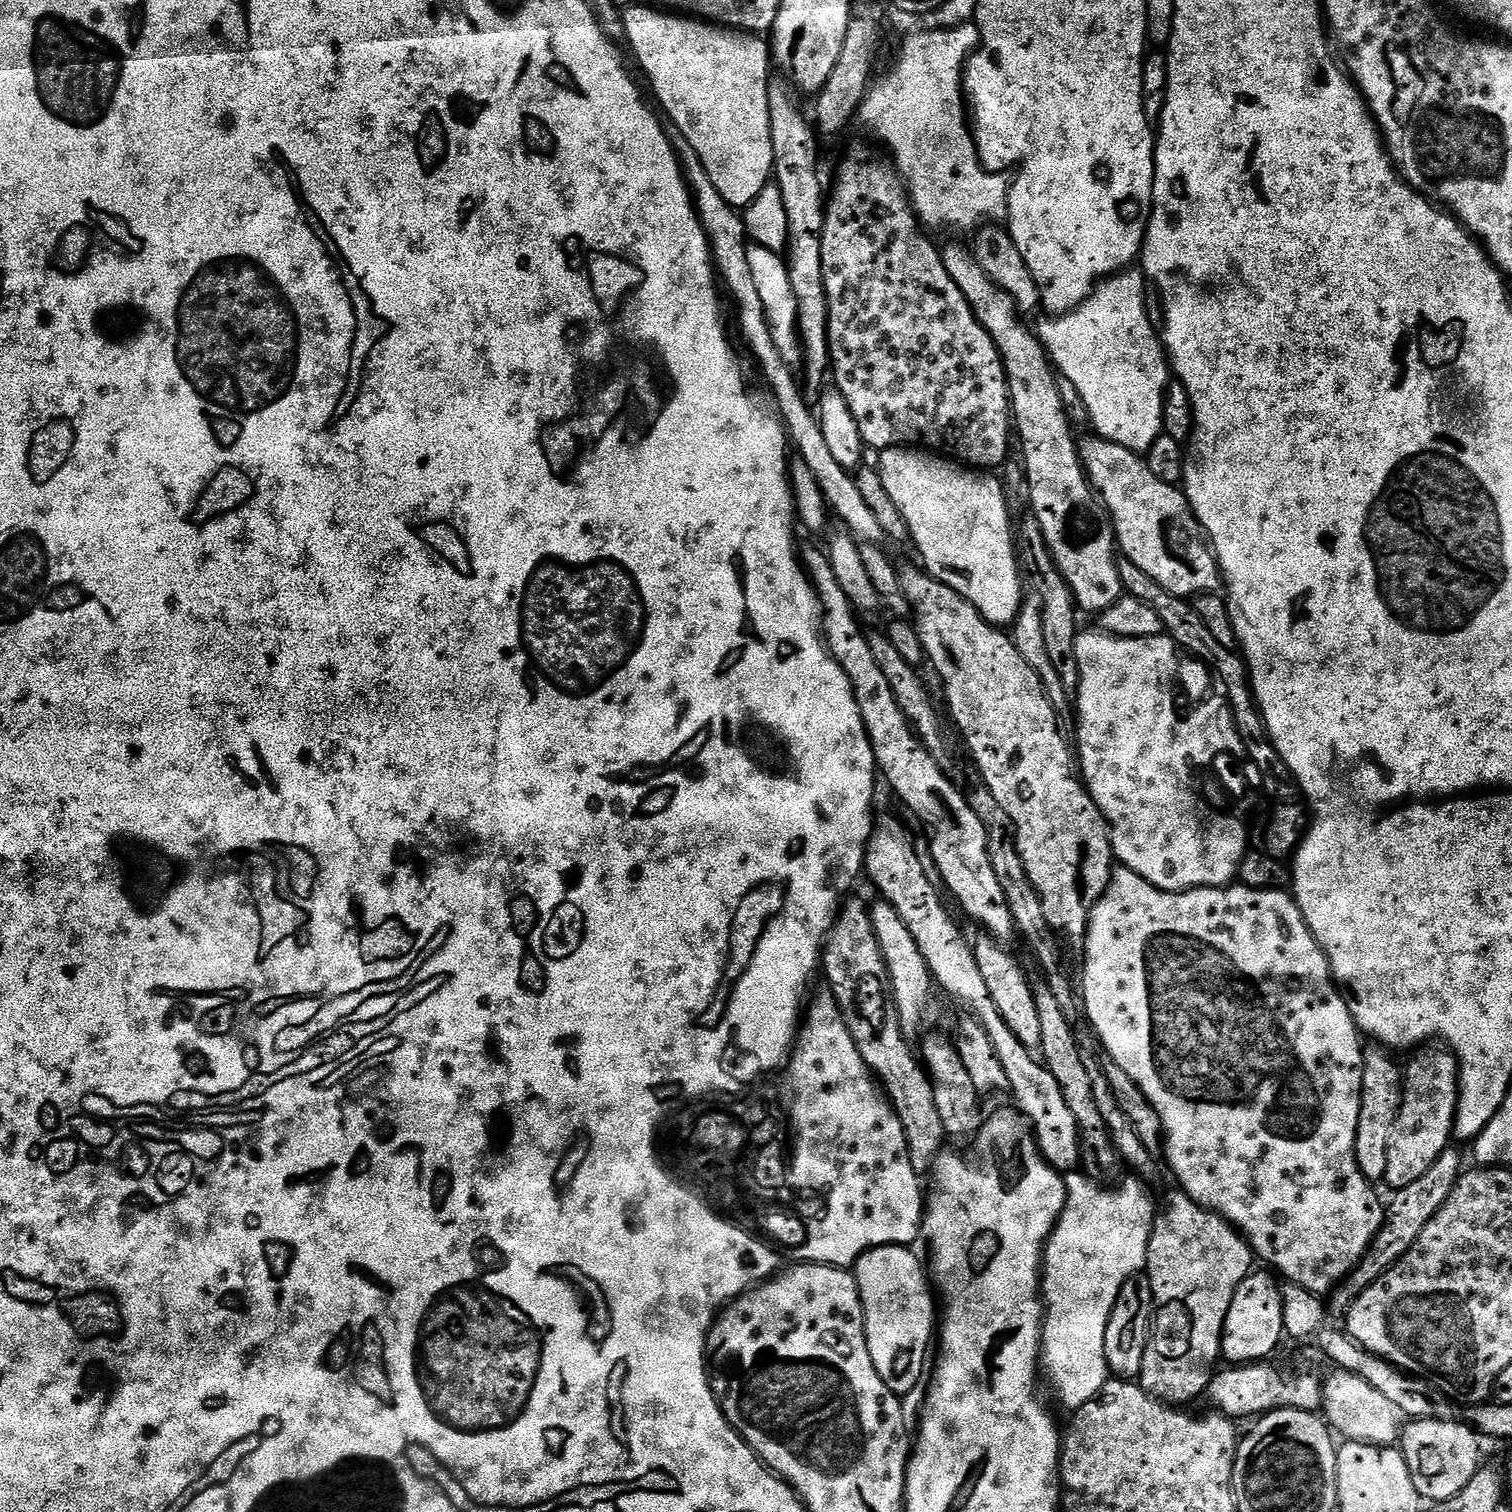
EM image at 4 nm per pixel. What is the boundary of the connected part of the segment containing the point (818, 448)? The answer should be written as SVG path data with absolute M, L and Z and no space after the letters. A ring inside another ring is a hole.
M679 134L672 136L672 144L676 148L676 157L680 159L680 166L684 170L684 178L688 181L688 190L692 193L692 203L696 205L696 212L700 215L700 222L704 226L704 232L708 236L708 244L712 248L712 259L715 271L719 279L728 286L732 294L732 300L736 303L736 320L740 323L740 332L748 342L753 356L760 363L760 372L768 379L772 392L776 395L775 405L779 415L783 418L788 429L794 448L798 451L799 459L810 466L810 474L818 478L818 486L822 486L822 494L828 499L831 509L848 526L847 531L857 541L868 544L885 543L886 537L878 518L874 518L870 506L866 506L862 498L862 490L858 490L855 475L849 469L838 466L838 461L832 457L827 446L826 438L820 429L819 419L808 409L806 398L802 393L798 380L794 377L793 369L778 352L778 346L774 346L774 338L770 335L770 326L766 322L766 310L762 310L762 301L754 283L750 271L750 262L746 259L750 247L748 231L744 225L743 215L722 194L718 194L718 186L710 182L710 174L706 174L706 166L694 154L694 146L686 142L686 138Z

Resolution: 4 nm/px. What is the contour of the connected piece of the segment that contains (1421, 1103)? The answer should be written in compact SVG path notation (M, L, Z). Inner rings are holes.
M1424 1046L1416 1054L1408 1068L1406 1064L1403 1069L1404 1096L1400 1099L1398 1118L1394 1118L1394 1126L1390 1129L1390 1150L1386 1150L1383 1183L1389 1184L1392 1190L1418 1182L1418 1178L1422 1178L1422 1174L1426 1174L1426 1170L1430 1170L1430 1166L1434 1166L1434 1162L1438 1162L1440 1155L1450 1147L1456 1126L1456 1103L1460 1101L1460 1063L1456 1061L1455 1052L1444 1046Z

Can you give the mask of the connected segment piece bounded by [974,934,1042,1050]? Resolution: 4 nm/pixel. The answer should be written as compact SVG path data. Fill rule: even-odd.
M980 934L980 937L974 940L974 951L978 970L986 982L986 990L990 990L990 998L994 998L994 1006L998 1006L998 1014L1002 1014L1006 1026L1014 1030L1022 1046L1033 1050L1039 1049L1042 1042L1042 1021L1038 1018L1033 983L1028 982L1019 962L1008 953L1009 949L997 940L993 940L991 936Z

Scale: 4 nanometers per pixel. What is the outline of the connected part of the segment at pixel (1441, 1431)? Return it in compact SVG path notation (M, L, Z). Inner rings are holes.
M1413 1420L1403 1425L1398 1447L1414 1478L1414 1490L1425 1501L1439 1502L1454 1498L1482 1467L1481 1437L1467 1423L1451 1420Z

